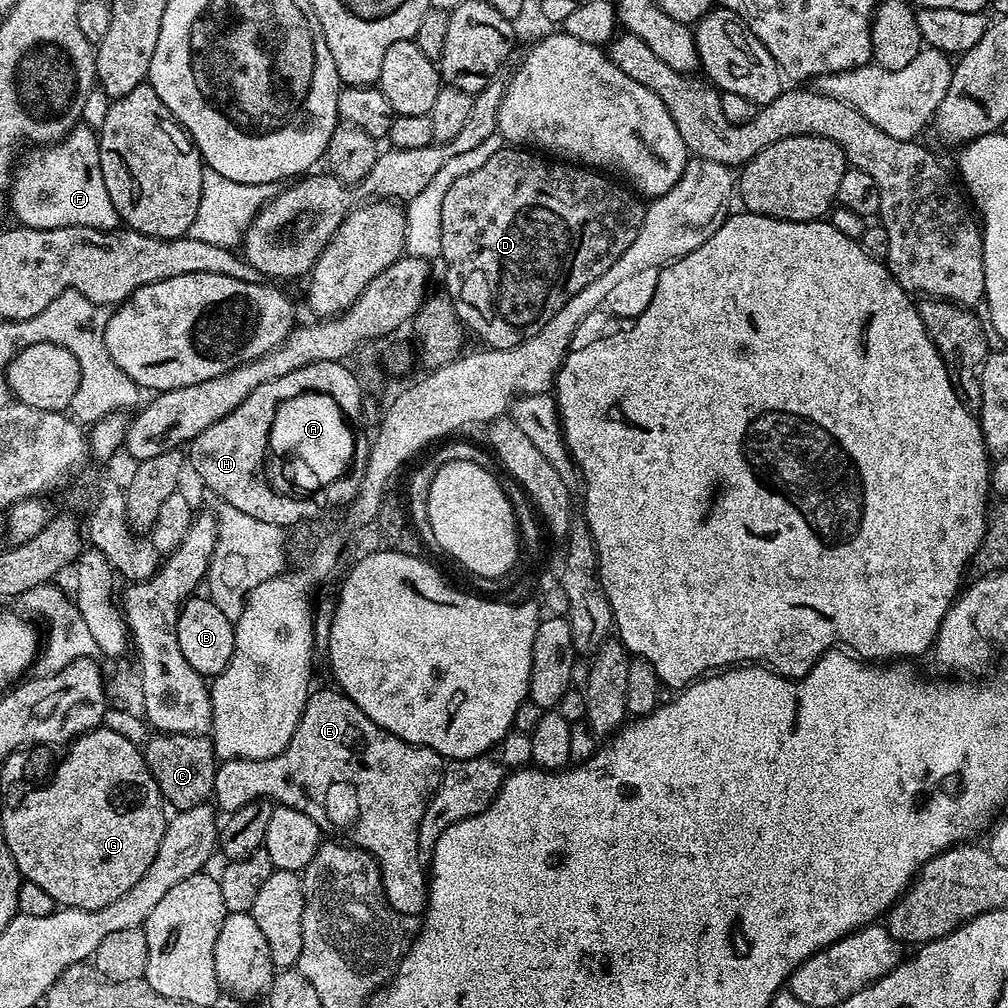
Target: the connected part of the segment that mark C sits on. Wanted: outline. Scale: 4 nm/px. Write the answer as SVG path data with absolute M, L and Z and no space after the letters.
M156 732L149 735L148 743L143 745L144 761L158 786L161 796L169 805L173 804L176 812L185 812L199 804L206 804L212 800L212 787L218 767L218 757L211 739L207 735L187 736L173 732Z

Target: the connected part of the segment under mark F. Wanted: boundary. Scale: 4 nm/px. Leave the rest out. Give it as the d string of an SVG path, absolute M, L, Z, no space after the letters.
M77 124L54 144L33 147L33 152L25 151L15 165L10 189L10 212L20 219L17 221L23 227L86 226L103 232L115 232L121 227L120 215L114 210L114 202L110 202L110 194L106 194L106 182L102 182L97 129L87 128L86 124Z

